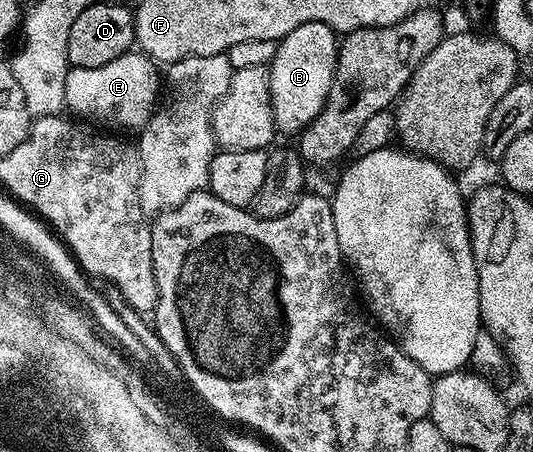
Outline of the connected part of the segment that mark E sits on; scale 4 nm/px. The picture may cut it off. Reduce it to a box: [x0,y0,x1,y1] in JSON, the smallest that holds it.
[64,50,160,133]

